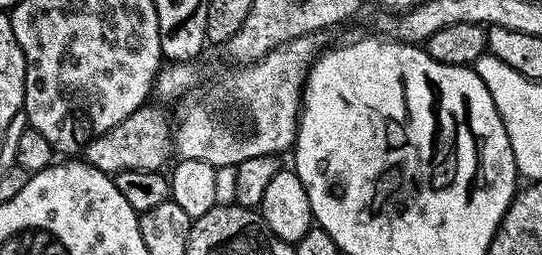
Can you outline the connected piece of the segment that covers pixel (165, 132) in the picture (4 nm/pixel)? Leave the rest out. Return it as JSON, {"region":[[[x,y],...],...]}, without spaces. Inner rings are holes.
{"region":[[[144,104],[132,116],[120,120],[108,132],[96,136],[86,145],[84,161],[92,168],[111,176],[125,170],[157,170],[163,169],[166,157],[172,154],[172,134],[168,122],[162,119],[162,114],[151,104]]]}

